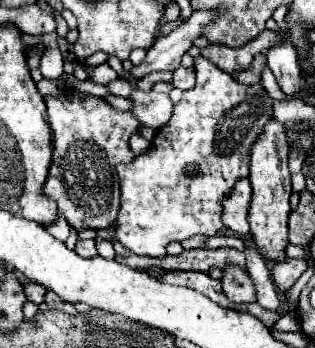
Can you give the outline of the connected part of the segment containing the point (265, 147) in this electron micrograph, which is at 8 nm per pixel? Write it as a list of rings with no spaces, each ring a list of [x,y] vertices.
[[[271,119],[259,141],[251,149],[251,187],[253,187],[253,197],[251,197],[251,207],[249,207],[249,225],[251,225],[251,235],[253,241],[259,249],[259,253],[269,259],[271,263],[285,261],[285,249],[289,245],[287,241],[287,219],[289,219],[289,195],[291,195],[291,175],[287,167],[287,153],[289,145],[285,139],[285,127],[283,123]]]

